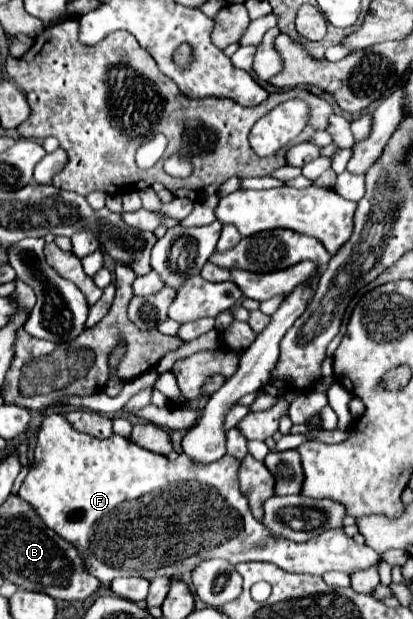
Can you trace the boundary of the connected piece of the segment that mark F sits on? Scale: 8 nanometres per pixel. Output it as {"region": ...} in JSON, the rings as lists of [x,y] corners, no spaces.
{"region":[[[49,415],[41,423],[35,463],[25,477],[19,495],[37,509],[45,525],[77,547],[87,571],[101,583],[111,583],[117,577],[143,577],[149,581],[155,577],[181,577],[191,573],[201,561],[215,557],[227,559],[229,563],[269,561],[283,571],[309,575],[325,575],[329,571],[353,575],[381,563],[383,557],[379,553],[367,545],[357,545],[343,533],[343,529],[325,531],[305,543],[295,543],[269,531],[249,511],[247,497],[239,489],[239,465],[241,461],[231,455],[207,465],[193,463],[185,453],[179,453],[175,461],[169,461],[165,455],[137,447],[121,435],[97,439],[71,429],[63,415]]]}

